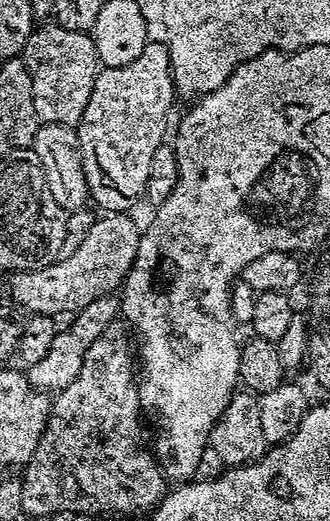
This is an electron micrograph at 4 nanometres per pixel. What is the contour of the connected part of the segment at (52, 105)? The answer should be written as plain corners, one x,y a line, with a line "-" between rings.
39,24
32,29
31,35
27,37
27,43
23,45
21,55
25,68
29,68
29,80
33,84
33,108
40,123
78,127
85,112
85,104
89,104
89,96
93,96
93,84
101,69
99,53
90,33
61,28
57,24
45,25
49,24

